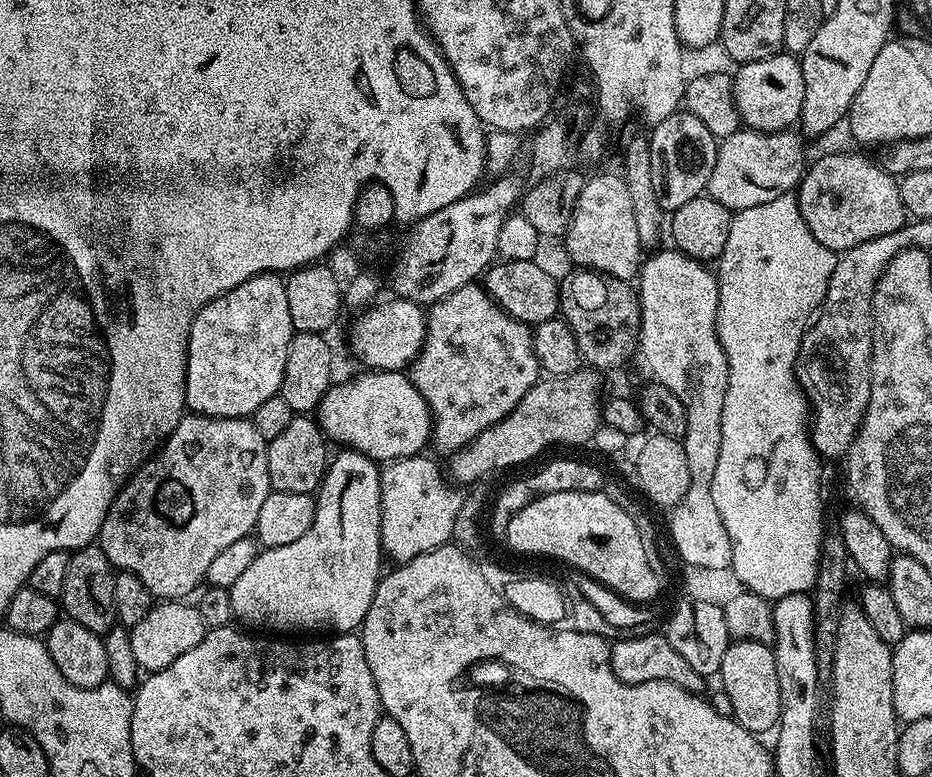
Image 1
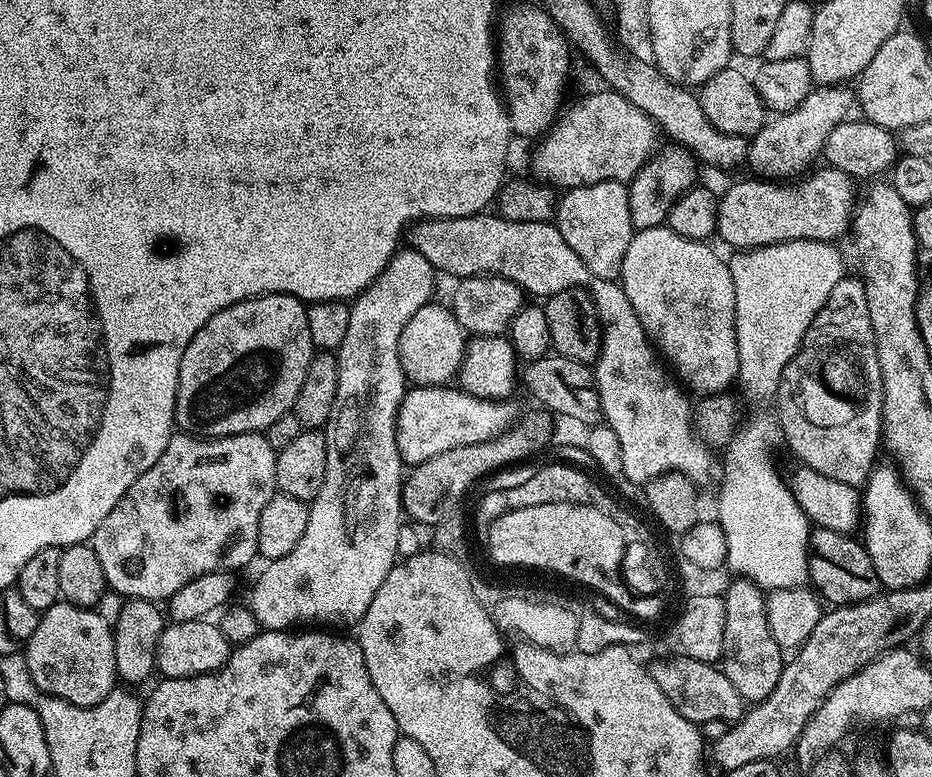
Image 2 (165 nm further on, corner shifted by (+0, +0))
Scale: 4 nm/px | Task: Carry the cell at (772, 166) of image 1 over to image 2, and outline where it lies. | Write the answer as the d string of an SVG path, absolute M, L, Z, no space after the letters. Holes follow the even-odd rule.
M825 84L813 87L810 94L794 110L773 115L765 123L762 130L758 130L756 136L751 137L748 147L748 164L751 165L761 177L764 178L786 178L782 176L792 176L795 172L803 173L808 163L812 159L819 157L824 150L826 138L830 138L830 130L838 126L843 120L849 119L851 108L854 108L854 92L851 87L842 84Z

